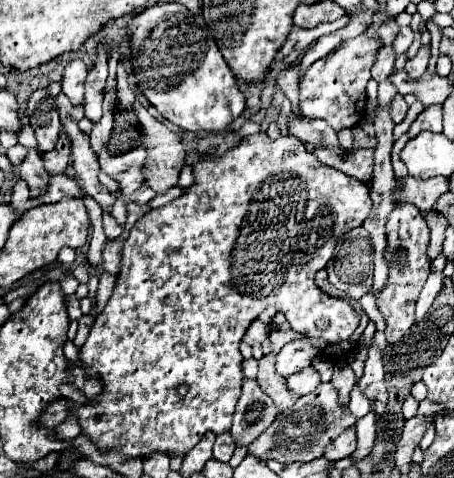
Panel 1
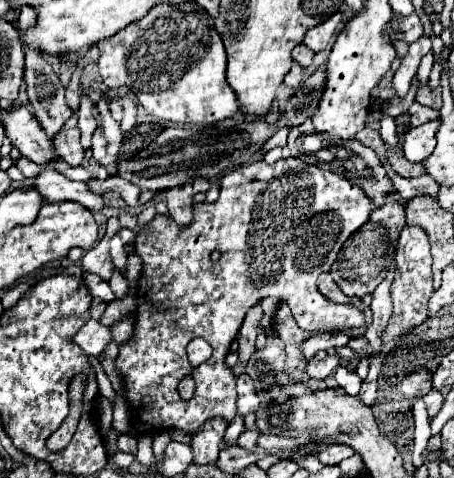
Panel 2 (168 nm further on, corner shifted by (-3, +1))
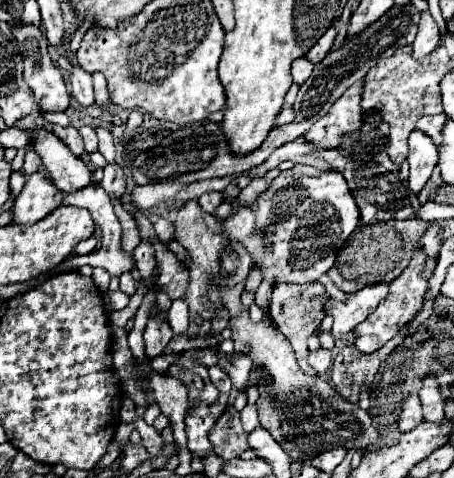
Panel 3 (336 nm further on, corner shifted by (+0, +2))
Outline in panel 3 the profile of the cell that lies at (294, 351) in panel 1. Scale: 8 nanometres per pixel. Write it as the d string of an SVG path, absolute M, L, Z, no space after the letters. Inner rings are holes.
M370 285L350 295L346 301L334 301L334 299L328 301L326 307L330 307L330 315L336 315L330 335L334 339L340 339L342 335L354 331L356 325L360 325L386 295L388 285Z

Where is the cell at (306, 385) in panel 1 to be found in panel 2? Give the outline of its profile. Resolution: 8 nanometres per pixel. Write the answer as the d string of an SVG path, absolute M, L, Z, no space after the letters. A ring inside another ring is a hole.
M327 356L325 360L309 360L307 364L307 374L311 378L317 378L317 380L325 380L335 368L339 366L339 358L337 356Z

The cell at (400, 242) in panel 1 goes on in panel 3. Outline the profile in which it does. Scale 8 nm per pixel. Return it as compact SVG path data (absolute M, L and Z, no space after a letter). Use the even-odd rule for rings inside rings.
M416 247L412 251L412 259L410 265L390 283L390 293L386 299L380 301L380 305L376 307L376 311L362 321L354 333L356 333L356 341L354 345L364 351L364 353L372 353L376 349L380 349L386 341L390 341L420 309L422 309L422 301L424 301L424 293L426 293L426 277L424 277L424 267L426 267L426 253L422 247Z

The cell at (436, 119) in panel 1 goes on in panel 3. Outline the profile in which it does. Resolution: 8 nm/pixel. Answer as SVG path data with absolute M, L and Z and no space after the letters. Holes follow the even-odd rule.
M414 129L408 137L408 165L410 165L410 177L408 177L408 185L414 193L418 193L424 183L428 181L436 161L438 161L438 151L436 145L432 143L432 139L424 133Z

